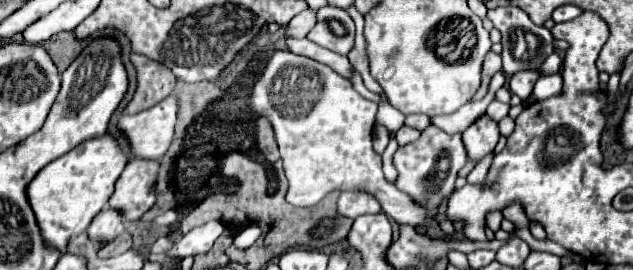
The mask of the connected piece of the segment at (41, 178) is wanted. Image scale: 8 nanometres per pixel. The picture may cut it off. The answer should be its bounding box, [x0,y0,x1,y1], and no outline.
[28,132,130,254]

